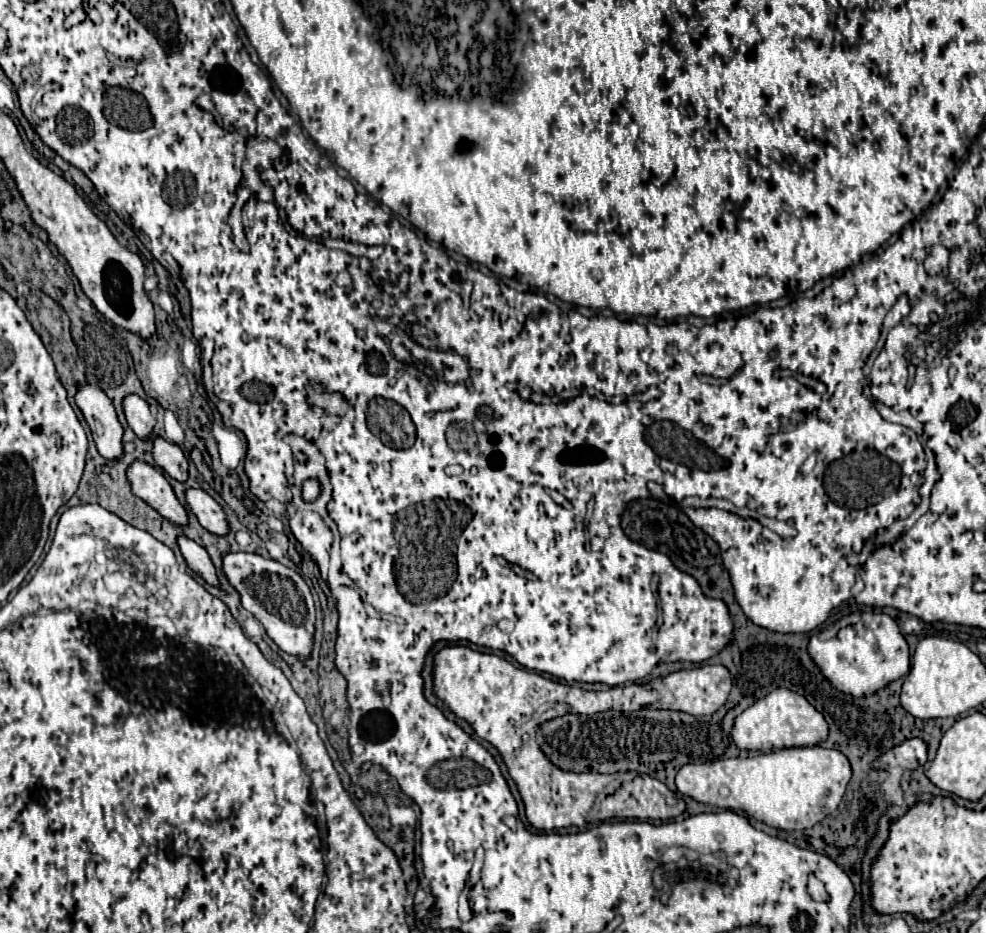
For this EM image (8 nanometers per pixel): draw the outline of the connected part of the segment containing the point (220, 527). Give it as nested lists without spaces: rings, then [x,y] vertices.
[[[188,489],[186,491],[186,501],[188,501],[190,511],[198,517],[200,525],[206,527],[210,533],[220,535],[220,537],[230,533],[230,525],[228,525],[228,517],[226,517],[224,509],[206,491]]]

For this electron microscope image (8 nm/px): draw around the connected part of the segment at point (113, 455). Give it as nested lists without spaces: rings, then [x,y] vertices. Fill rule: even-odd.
[[[86,383],[76,393],[76,405],[82,409],[84,419],[92,429],[98,453],[108,461],[120,459],[124,455],[124,429],[106,393]]]

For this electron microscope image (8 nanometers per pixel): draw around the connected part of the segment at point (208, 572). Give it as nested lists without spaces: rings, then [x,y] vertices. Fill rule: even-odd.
[[[184,535],[178,537],[178,545],[180,545],[180,551],[182,551],[188,567],[190,567],[196,575],[204,577],[204,581],[206,581],[208,585],[220,587],[218,575],[216,575],[216,567],[214,567],[214,563],[212,563],[208,551],[206,551],[202,545],[194,543],[192,539],[188,539],[188,537],[184,537]]]

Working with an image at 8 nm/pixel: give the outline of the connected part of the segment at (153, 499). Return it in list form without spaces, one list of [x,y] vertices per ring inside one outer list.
[[[134,461],[134,465],[130,465],[128,469],[128,481],[132,483],[134,495],[144,499],[172,525],[186,527],[190,523],[186,507],[176,499],[166,477],[160,471],[156,471],[152,465]]]

